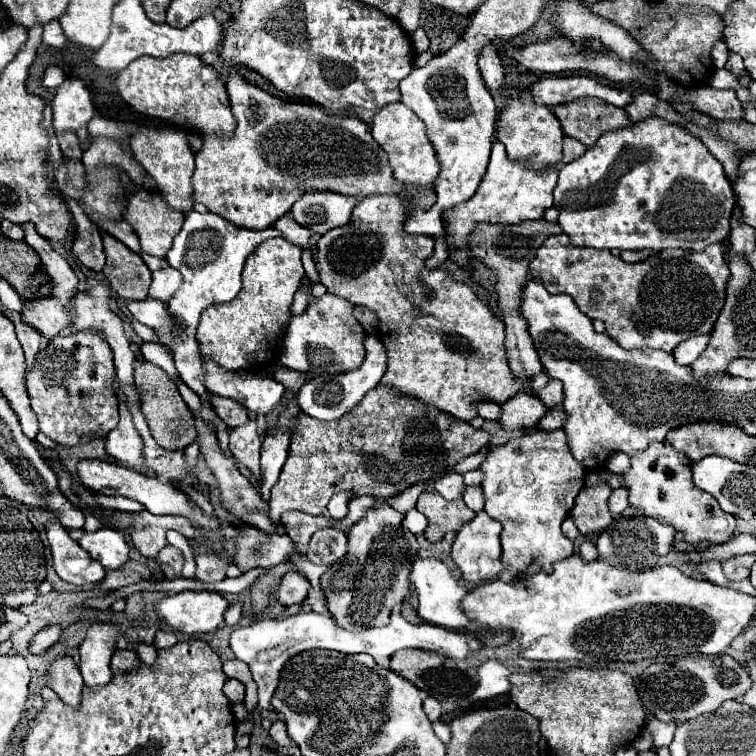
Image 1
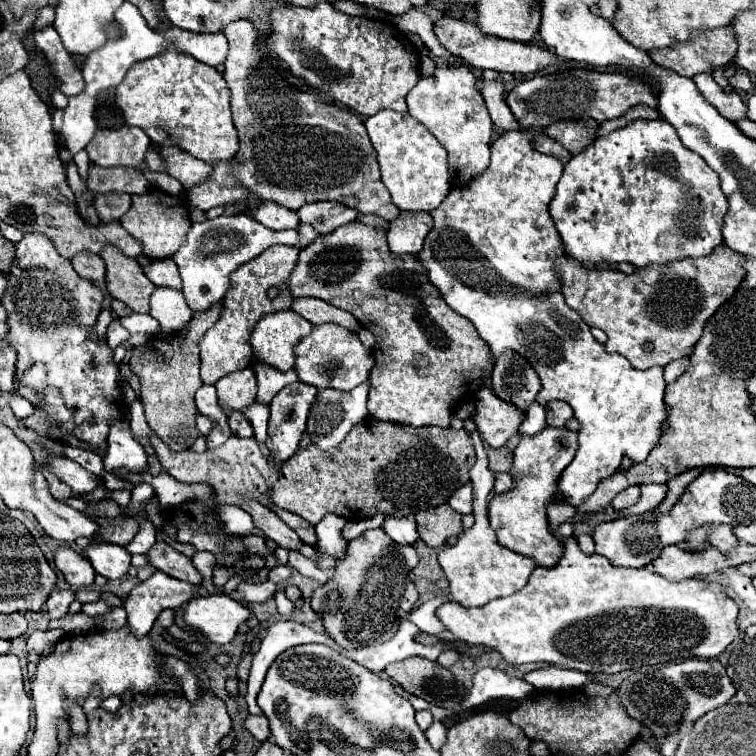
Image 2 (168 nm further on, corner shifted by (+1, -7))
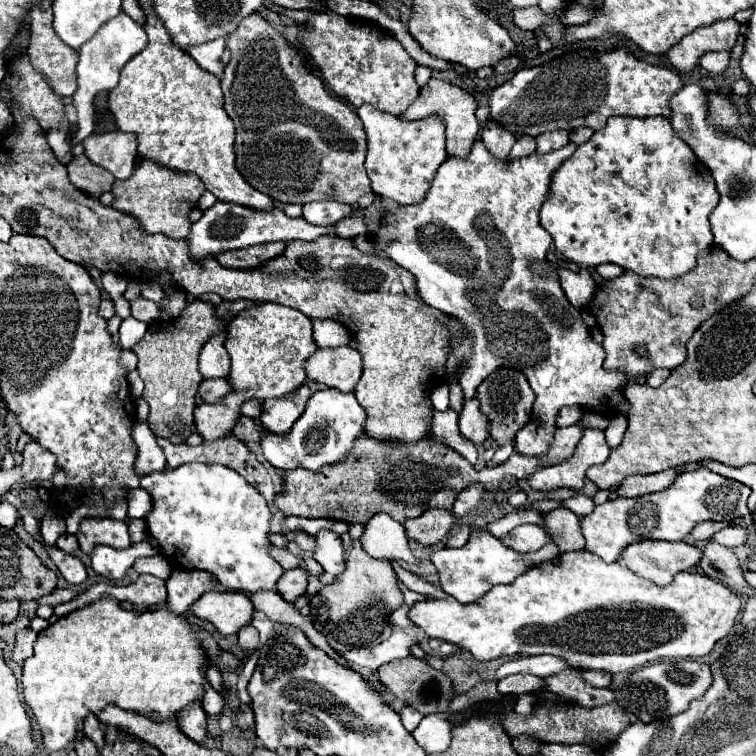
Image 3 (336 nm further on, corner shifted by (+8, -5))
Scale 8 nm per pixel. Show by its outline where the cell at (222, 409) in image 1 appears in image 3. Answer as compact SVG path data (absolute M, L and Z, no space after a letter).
M239 417L235 427L233 427L233 435L245 443L259 443L259 431L257 431L257 423L251 417Z

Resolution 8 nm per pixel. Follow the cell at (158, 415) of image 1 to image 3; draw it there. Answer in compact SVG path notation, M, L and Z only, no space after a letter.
M193 299L177 319L167 321L165 325L161 325L161 321L149 323L145 337L133 345L131 351L139 359L137 371L145 383L141 397L149 403L147 425L155 437L163 437L171 443L185 443L193 433L193 397L203 381L197 371L199 351L211 335L221 331L221 327L225 327L225 321L217 317L215 305Z

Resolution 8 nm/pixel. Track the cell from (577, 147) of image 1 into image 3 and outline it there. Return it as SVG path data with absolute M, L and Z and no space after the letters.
M522 135L518 137L511 149L511 155L509 159L514 159L517 157L525 157L534 153L536 150L536 141L535 138L529 137L529 135Z

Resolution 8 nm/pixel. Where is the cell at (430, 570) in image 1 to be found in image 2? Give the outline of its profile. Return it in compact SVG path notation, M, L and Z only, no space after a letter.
M438 591L432 599L424 601L420 607L416 607L414 611L410 611L408 619L410 619L420 631L430 633L430 635L440 635L440 633L444 631L444 625L438 621L436 609L438 609L442 603L446 603L446 601L448 601L448 597L446 597L442 591Z

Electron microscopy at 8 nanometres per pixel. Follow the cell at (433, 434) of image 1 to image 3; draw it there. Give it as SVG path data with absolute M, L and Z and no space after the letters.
M363 433L355 439L347 457L335 465L323 465L319 471L285 471L283 491L275 495L275 507L285 515L313 519L325 517L361 525L365 525L377 513L387 513L403 523L405 519L419 517L423 511L433 507L451 509L455 497L469 483L481 483L487 489L495 489L505 475L527 479L537 469L541 469L537 457L513 453L503 467L483 467L481 471L475 471L465 457L439 441L431 441L429 435L415 443L397 445L397 441L377 441Z

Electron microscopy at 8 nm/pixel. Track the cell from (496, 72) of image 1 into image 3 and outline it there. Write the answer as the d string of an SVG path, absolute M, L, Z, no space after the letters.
M489 121L481 133L481 141L493 155L497 155L499 159L505 159L515 143L515 135L505 127L501 127L499 123Z

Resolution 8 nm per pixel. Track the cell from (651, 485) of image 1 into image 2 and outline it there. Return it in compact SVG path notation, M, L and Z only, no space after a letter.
M714 525L712 531L708 533L708 543L714 545L714 547L716 547L718 551L722 551L722 553L726 553L726 551L730 551L732 547L738 545L738 541L736 541L736 537L732 535L732 529L730 529L728 525Z

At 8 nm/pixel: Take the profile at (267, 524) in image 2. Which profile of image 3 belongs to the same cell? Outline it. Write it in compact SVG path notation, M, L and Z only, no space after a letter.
M297 533L295 535L295 543L305 551L305 553L313 553L315 549L315 537L307 535L307 533Z

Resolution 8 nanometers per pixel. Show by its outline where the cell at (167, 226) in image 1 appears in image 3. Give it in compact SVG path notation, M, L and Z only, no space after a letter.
M141 159L129 179L113 183L115 201L111 203L111 207L137 217L141 229L149 235L163 233L171 239L187 239L191 229L187 215L193 207L197 207L197 201L205 191L207 189L203 181L199 181L195 173L179 173L175 169L153 163L151 159Z

